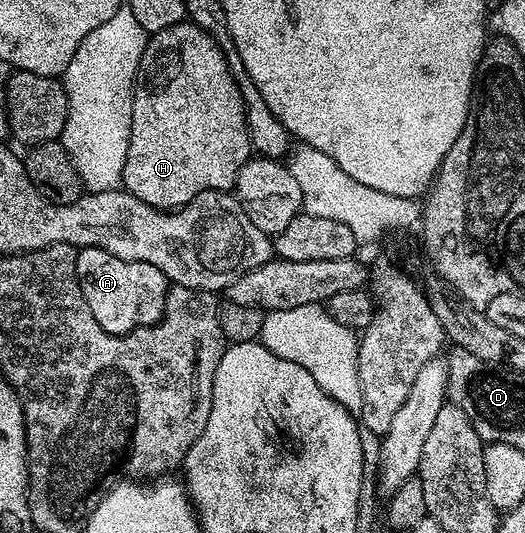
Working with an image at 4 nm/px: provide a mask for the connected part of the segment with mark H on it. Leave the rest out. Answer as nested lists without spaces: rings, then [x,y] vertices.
[[[183,19],[179,25],[173,25],[159,33],[149,34],[144,47],[144,55],[138,64],[138,77],[134,81],[132,131],[130,132],[130,142],[128,143],[128,151],[124,159],[124,171],[122,172],[122,185],[126,192],[136,195],[136,199],[148,203],[153,209],[177,211],[182,206],[189,205],[192,199],[196,199],[196,195],[200,195],[204,191],[212,191],[213,189],[219,191],[233,190],[240,167],[244,167],[244,163],[250,160],[251,156],[252,150],[250,136],[248,135],[244,99],[240,95],[240,87],[226,62],[226,52],[218,46],[216,39],[212,35],[208,35],[208,31],[204,31],[189,19]]]

